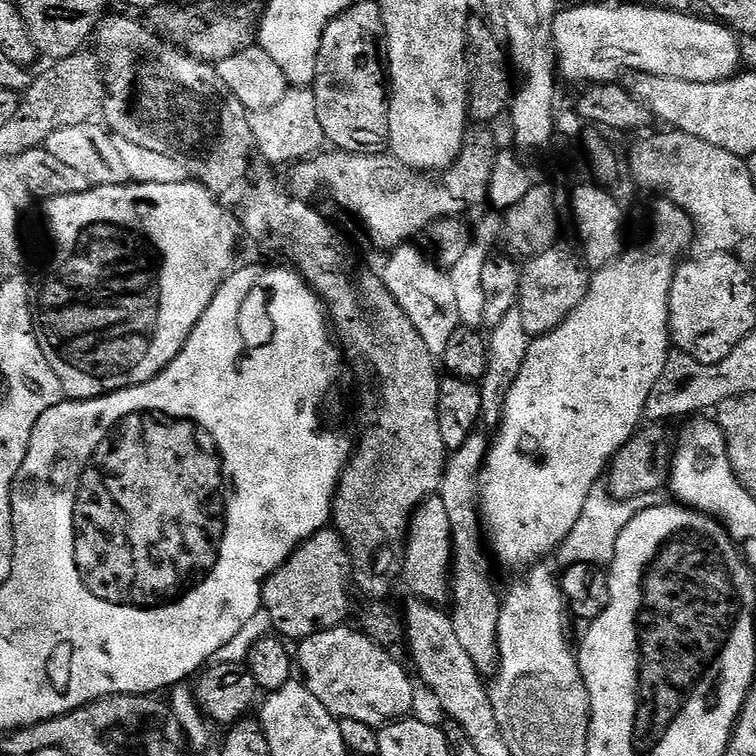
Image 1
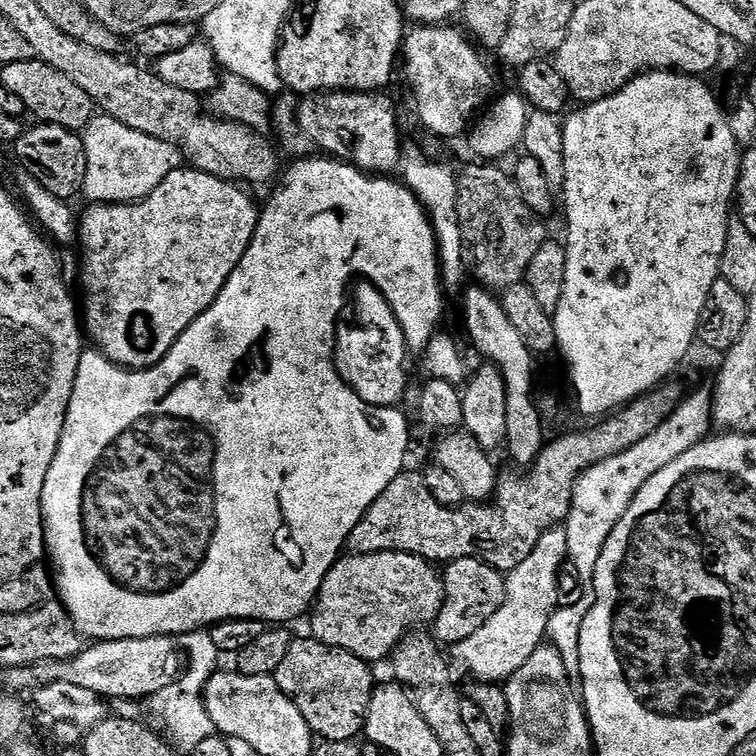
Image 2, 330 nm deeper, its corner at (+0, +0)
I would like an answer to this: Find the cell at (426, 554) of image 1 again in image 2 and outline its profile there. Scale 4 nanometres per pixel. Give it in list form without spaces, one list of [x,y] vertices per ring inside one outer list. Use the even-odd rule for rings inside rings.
[[[458,558],[443,569],[444,577],[444,605],[438,614],[434,625],[434,635],[441,645],[454,646],[470,634],[482,630],[498,610],[502,610],[504,600],[508,597],[509,585],[506,583],[505,573],[491,568],[486,562],[478,558]]]

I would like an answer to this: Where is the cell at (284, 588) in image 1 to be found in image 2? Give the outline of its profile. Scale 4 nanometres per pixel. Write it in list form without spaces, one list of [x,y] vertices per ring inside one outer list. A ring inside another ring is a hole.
[[[375,552],[374,554],[341,555],[336,565],[326,574],[316,603],[310,609],[312,616],[311,639],[321,640],[326,646],[334,646],[354,654],[358,658],[375,662],[387,661],[392,651],[401,644],[410,632],[435,625],[444,605],[444,577],[433,561],[409,552]]]

